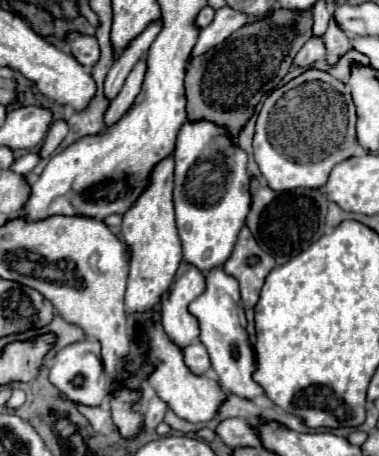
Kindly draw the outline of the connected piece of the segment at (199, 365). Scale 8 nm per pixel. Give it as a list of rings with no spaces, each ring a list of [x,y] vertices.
[[[198,341],[198,343],[192,343],[190,347],[184,349],[184,361],[188,365],[188,369],[196,375],[204,375],[212,365],[210,365],[210,357],[206,353],[206,347]]]

